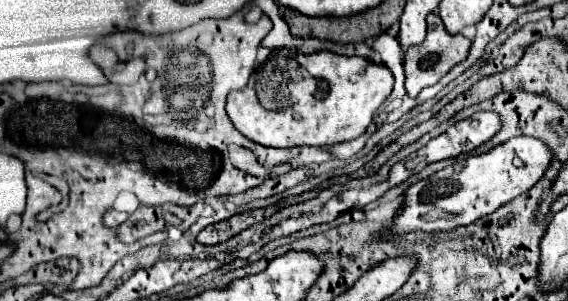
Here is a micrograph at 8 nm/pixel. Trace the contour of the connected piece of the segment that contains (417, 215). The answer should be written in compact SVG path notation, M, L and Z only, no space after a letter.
M514 137L488 153L458 159L454 165L444 167L442 171L408 187L396 217L386 229L376 233L376 239L384 241L392 235L398 237L412 231L452 231L456 227L470 225L528 191L544 175L550 157L552 153L538 139Z

